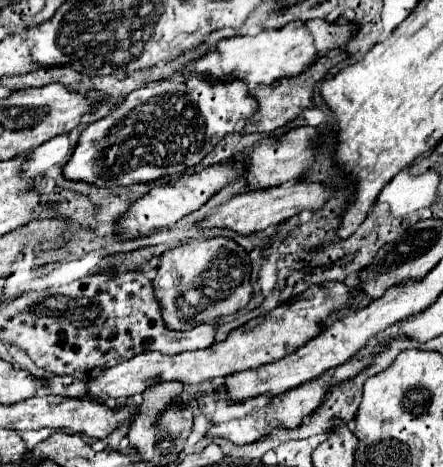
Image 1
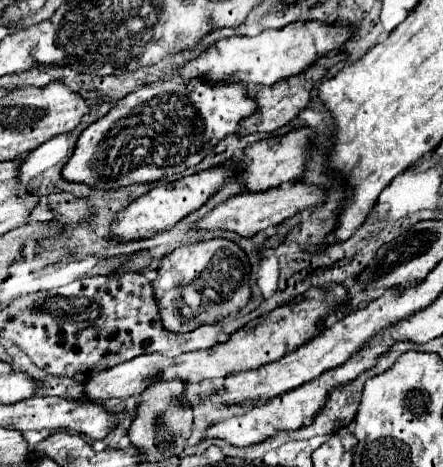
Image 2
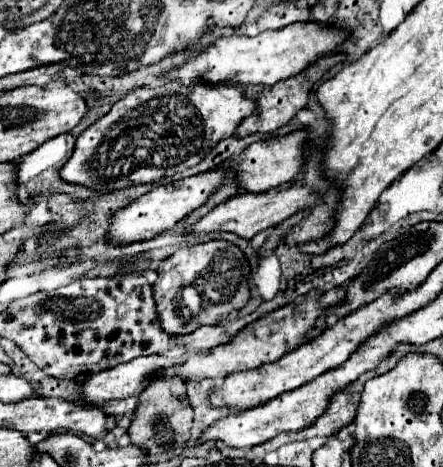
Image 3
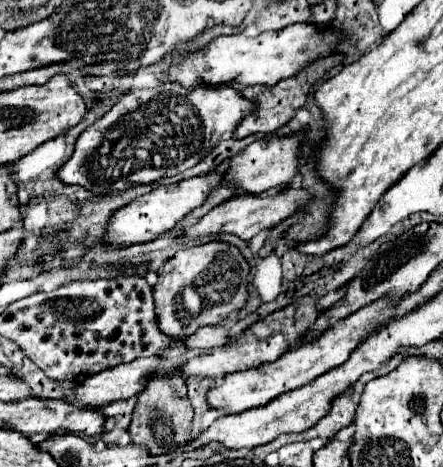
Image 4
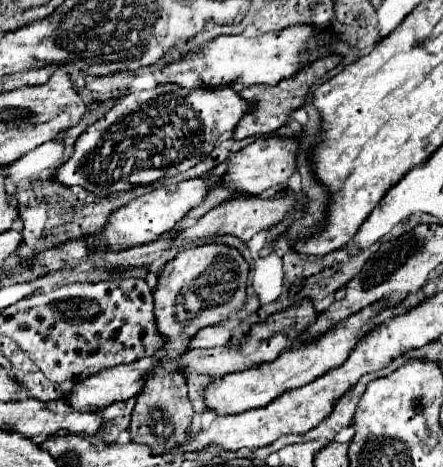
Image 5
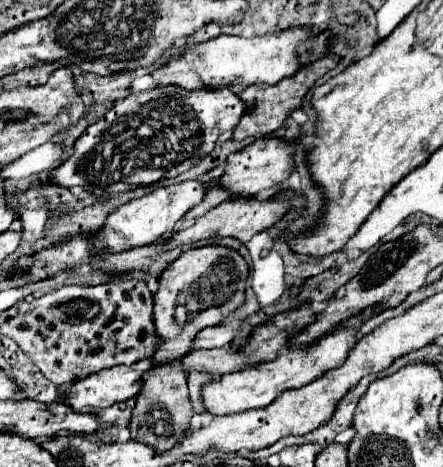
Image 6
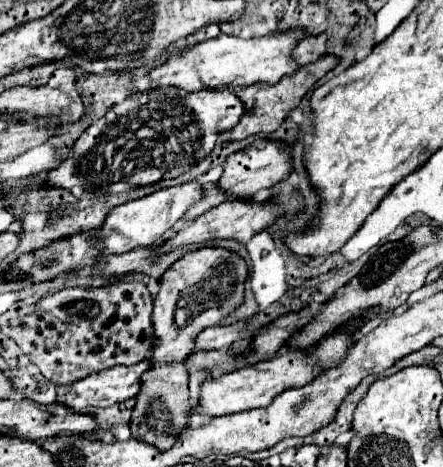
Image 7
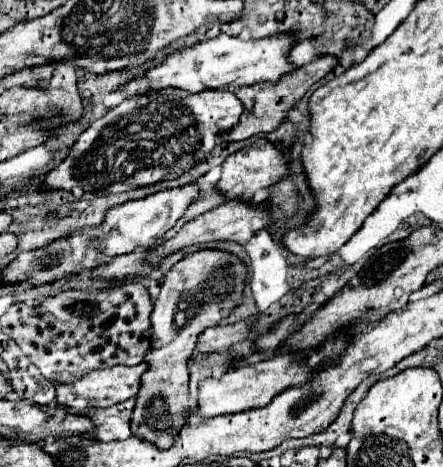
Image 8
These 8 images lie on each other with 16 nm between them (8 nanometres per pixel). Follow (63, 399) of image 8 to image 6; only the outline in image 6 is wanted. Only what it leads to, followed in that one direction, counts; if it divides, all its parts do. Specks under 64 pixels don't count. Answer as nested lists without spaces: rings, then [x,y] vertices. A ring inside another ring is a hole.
[[[146,358],[146,360],[138,360],[130,366],[126,364],[120,364],[120,366],[114,366],[114,368],[106,368],[106,370],[100,370],[76,384],[70,386],[70,390],[60,390],[62,396],[60,400],[64,400],[66,404],[70,404],[72,408],[76,410],[82,410],[82,408],[88,408],[88,406],[96,406],[96,408],[106,408],[106,406],[112,406],[114,402],[124,402],[128,398],[134,398],[140,390],[142,390],[142,376],[148,372],[148,368],[152,370],[156,364],[156,360],[152,358]]]

